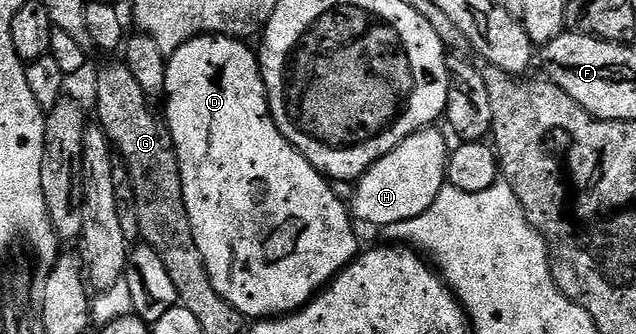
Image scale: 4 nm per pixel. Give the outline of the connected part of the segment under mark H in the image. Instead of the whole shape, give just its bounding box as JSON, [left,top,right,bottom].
[352,128,448,228]

